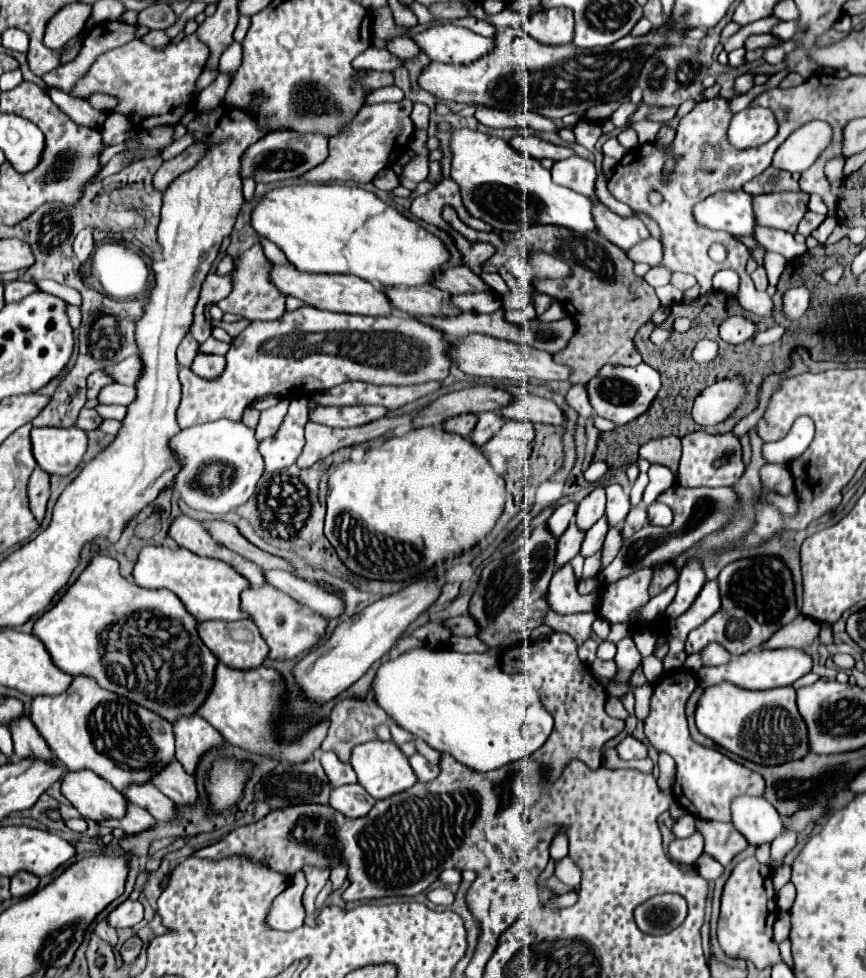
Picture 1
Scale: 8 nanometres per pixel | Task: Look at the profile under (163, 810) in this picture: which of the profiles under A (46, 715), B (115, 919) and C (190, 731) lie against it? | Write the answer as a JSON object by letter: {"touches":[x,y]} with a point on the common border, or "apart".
{"A":{"touches":[136,785]},"B":"apart","C":"apart"}

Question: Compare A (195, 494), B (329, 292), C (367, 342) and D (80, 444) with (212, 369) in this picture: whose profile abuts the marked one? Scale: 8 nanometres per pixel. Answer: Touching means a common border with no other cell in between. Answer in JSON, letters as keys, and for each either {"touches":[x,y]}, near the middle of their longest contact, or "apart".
{"A":"apart","B":"apart","C":{"touches":[209,378]},"D":"apart"}

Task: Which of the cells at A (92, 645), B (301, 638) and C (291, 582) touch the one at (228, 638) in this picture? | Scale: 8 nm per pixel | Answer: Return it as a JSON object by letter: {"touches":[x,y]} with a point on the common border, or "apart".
{"A":{"touches":[205,644]},"B":{"touches":[261,635]},"C":"apart"}

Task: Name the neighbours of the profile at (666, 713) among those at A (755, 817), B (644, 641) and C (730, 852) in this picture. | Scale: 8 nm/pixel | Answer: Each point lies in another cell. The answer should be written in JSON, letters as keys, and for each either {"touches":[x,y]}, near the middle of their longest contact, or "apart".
{"A":{"touches":[740,797]},"B":"apart","C":{"touches":[713,820]}}

